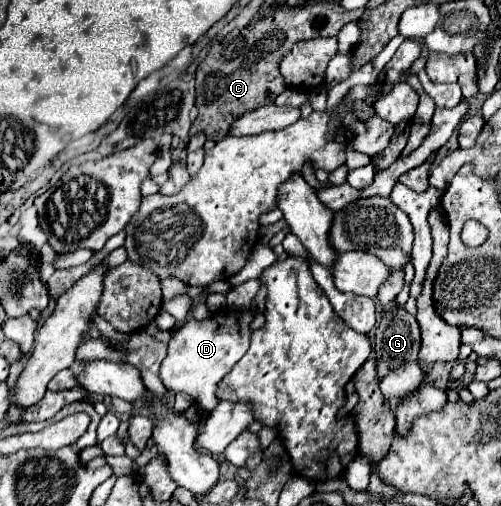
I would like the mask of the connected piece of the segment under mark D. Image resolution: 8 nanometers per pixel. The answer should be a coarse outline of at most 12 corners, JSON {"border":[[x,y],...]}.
{"border":[[252,314],[176,328],[162,382],[212,412],[218,382],[246,354]]}

